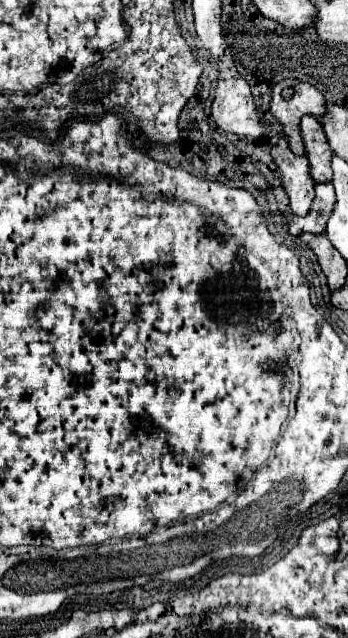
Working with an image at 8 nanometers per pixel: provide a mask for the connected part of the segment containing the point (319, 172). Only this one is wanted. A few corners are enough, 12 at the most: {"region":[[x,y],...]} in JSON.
{"region":[[314,116],[300,118],[314,180],[330,180],[332,150]]}

